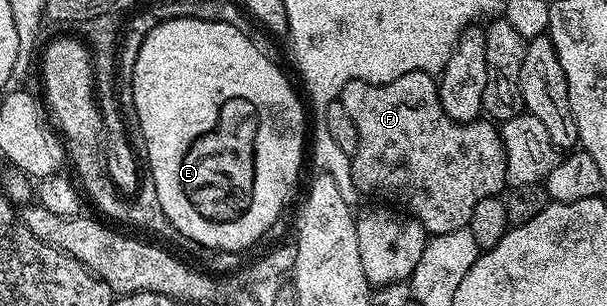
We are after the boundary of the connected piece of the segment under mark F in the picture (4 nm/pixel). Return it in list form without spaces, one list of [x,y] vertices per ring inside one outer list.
[[[408,72],[379,86],[352,80],[342,89],[340,101],[344,112],[348,112],[356,124],[358,152],[350,160],[355,190],[359,195],[383,198],[386,201],[383,203],[404,208],[405,213],[423,226],[427,235],[467,229],[472,220],[472,208],[476,208],[480,200],[497,198],[507,189],[506,153],[499,127],[490,120],[452,120],[442,110],[438,82],[431,75]]]

